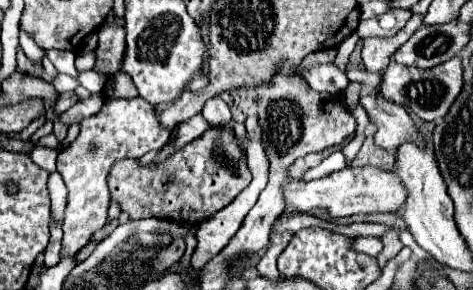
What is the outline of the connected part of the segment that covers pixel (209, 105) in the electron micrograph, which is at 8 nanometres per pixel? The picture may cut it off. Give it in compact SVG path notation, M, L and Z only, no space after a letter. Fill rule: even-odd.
M218 96L210 98L210 100L204 104L202 114L204 114L204 118L208 120L210 126L220 126L220 128L224 128L224 126L228 126L228 124L232 122L228 104L226 104L224 100L220 100Z

